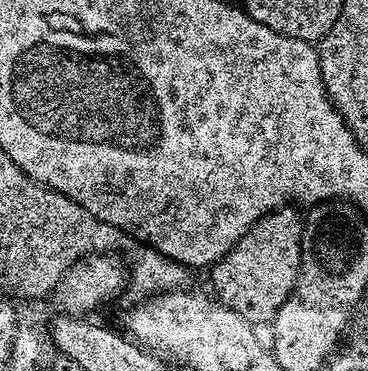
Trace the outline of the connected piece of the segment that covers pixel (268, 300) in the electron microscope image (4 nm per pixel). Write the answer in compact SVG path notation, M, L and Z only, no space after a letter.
M277 212L268 215L256 223L240 243L224 257L218 265L211 267L212 286L215 297L224 303L224 307L233 310L242 320L252 326L263 322L271 323L279 310L286 304L297 285L298 263L301 261L301 219L296 219L292 212Z

